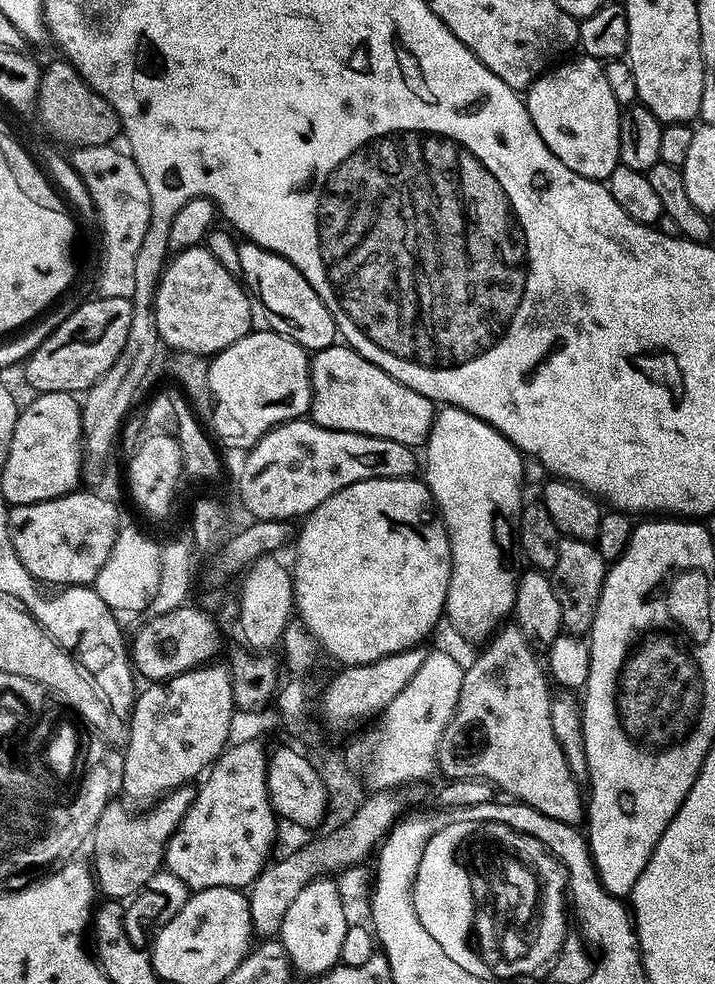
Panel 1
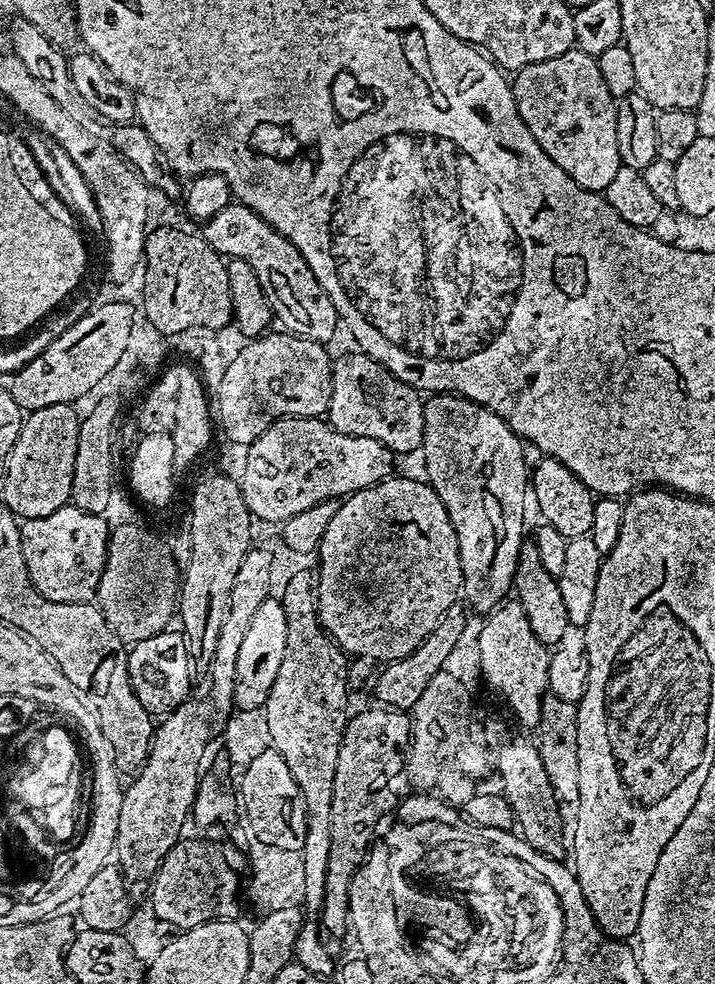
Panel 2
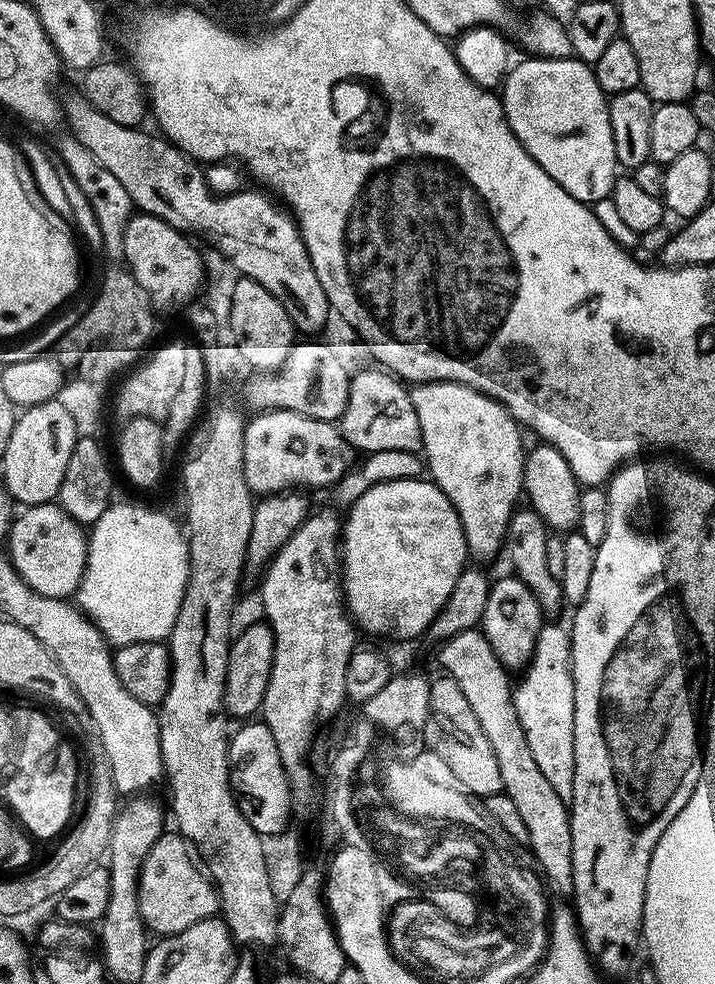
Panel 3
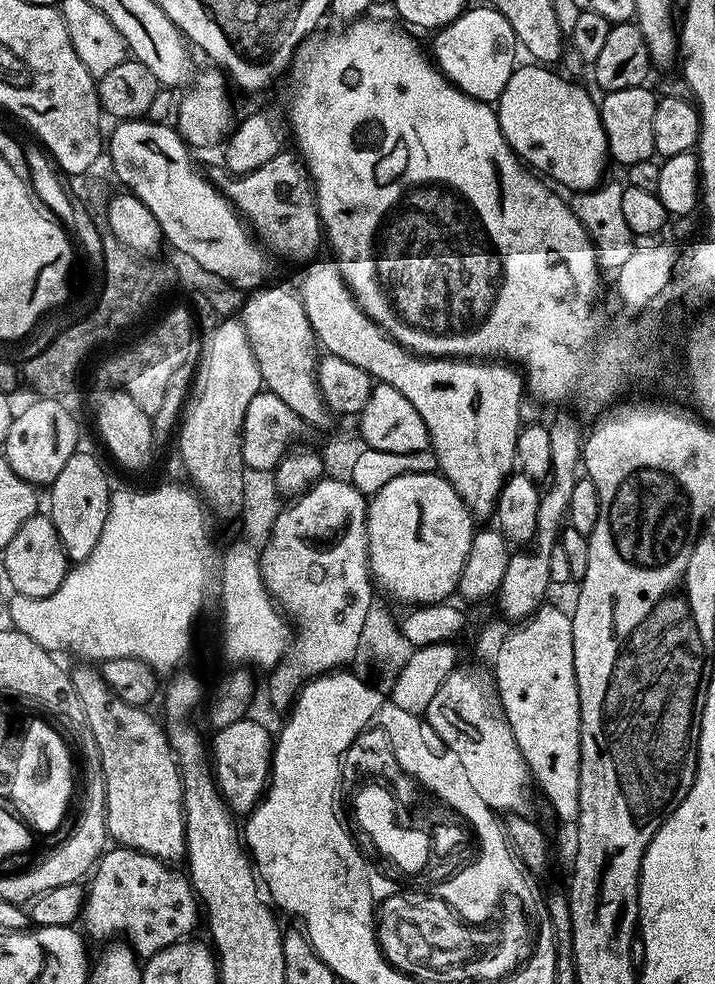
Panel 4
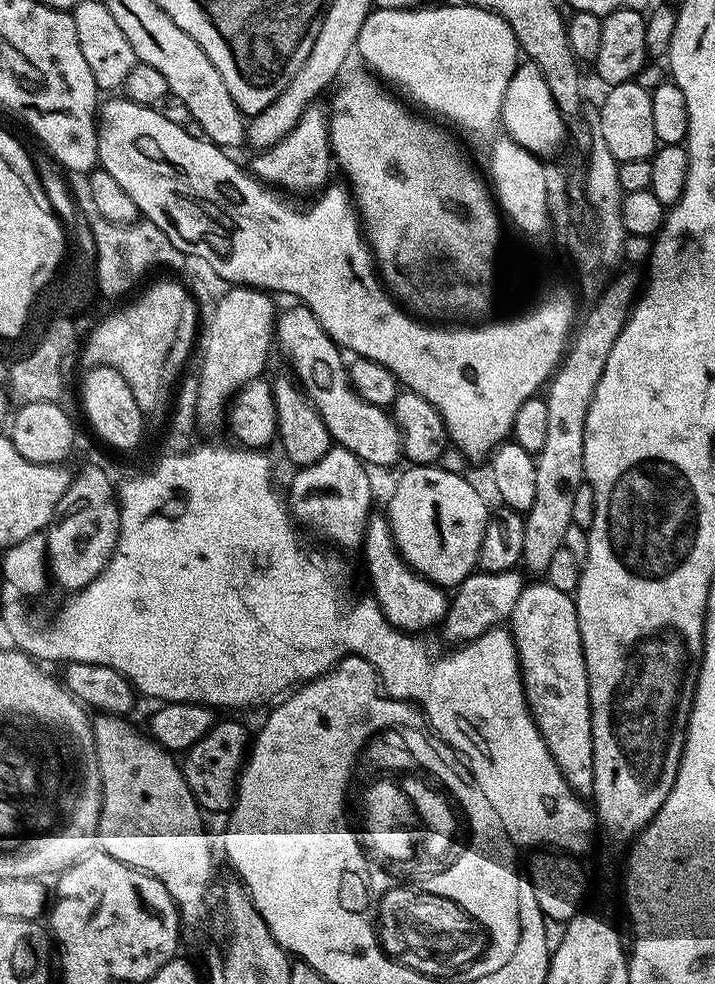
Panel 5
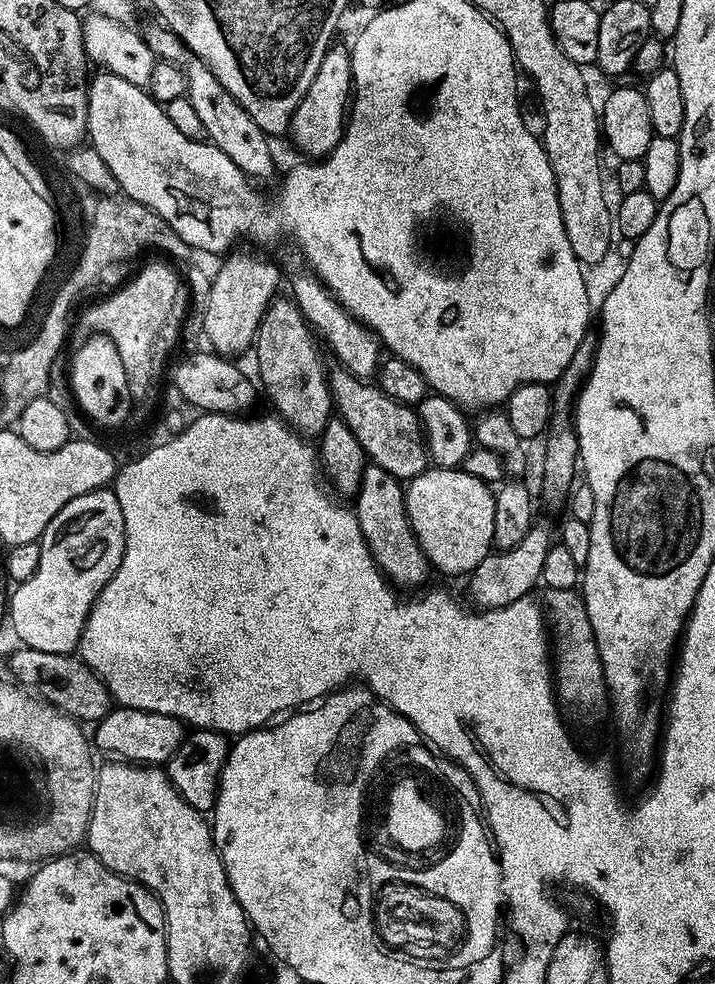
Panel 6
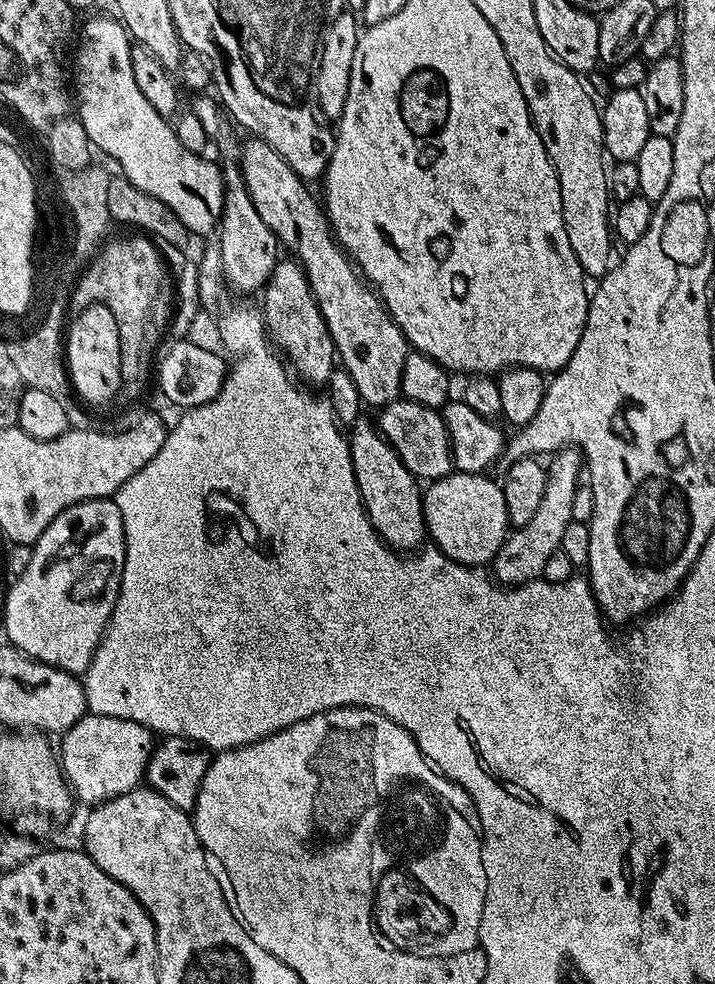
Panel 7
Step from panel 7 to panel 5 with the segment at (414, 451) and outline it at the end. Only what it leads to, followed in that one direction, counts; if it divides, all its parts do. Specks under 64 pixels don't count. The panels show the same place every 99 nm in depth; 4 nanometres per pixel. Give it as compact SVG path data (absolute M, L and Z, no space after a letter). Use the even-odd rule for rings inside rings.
M301 304L294 306L277 317L274 336L279 348L281 346L284 350L297 381L321 414L333 443L350 450L373 469L388 468L398 463L404 456L404 439L400 437L400 428L393 420L391 411L367 404L357 395L348 376L348 364L343 351L322 330L309 308Z

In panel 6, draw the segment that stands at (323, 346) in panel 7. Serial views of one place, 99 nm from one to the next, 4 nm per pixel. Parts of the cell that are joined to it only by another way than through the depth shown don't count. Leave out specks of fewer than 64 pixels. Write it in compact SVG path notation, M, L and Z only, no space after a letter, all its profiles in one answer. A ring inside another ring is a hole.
M283 296L273 300L256 331L254 353L260 386L270 398L275 413L306 438L318 438L334 412L328 370L316 346L317 337L295 301Z

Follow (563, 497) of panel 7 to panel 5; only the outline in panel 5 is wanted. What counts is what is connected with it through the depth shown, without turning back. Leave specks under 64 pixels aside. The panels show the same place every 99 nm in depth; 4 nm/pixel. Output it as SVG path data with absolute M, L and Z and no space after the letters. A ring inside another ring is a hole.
M519 571L511 572L471 572L461 584L456 585L450 596L448 612L444 615L442 629L444 636L452 646L468 644L486 634L491 628L501 627L511 621L514 606L526 587L526 580L519 576Z

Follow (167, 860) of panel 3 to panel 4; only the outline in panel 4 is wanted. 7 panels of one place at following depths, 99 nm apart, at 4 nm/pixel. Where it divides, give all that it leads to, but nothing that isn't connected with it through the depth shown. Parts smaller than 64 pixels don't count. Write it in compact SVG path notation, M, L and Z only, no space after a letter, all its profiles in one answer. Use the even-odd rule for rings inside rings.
M123 846L109 847L86 884L83 931L101 942L123 938L140 958L158 954L166 946L191 937L196 916L198 920L198 901L191 879L172 868L175 867L144 852Z

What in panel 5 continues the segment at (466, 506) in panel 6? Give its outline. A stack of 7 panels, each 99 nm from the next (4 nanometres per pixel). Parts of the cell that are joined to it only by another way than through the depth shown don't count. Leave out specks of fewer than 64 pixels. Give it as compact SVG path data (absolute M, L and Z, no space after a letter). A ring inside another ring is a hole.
M435 465L408 468L386 509L396 548L418 575L445 590L455 589L471 572L477 571L490 507L467 475L450 474Z

